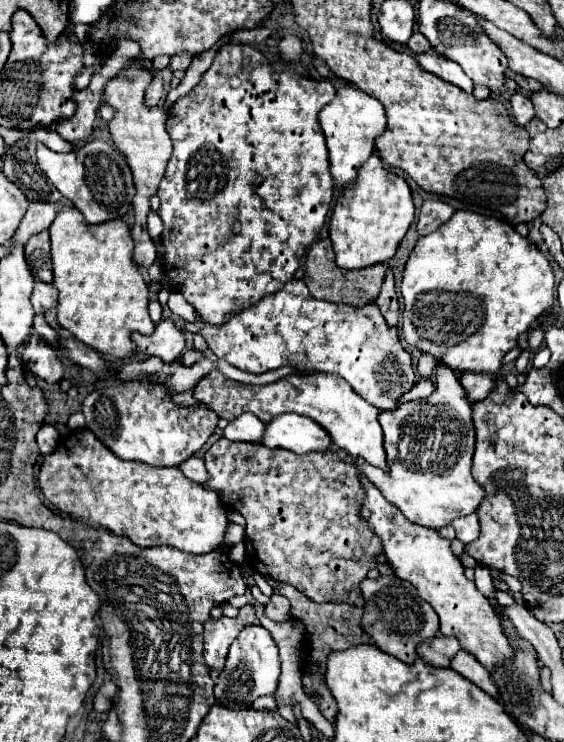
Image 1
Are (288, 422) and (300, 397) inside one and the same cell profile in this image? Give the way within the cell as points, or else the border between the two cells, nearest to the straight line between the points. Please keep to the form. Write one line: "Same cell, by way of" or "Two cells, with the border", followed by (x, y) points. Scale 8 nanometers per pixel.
Two cells, with the border (266, 424), (271, 423), (275, 417), (286, 412), (310, 417), (331, 434), (333, 449)

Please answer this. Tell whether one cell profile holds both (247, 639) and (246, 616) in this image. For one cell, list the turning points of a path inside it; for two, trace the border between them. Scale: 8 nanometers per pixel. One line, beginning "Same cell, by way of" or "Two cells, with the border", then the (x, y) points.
Two cells, with the border (213, 674), (220, 673), (220, 670), (224, 669), (224, 666), (227, 664), (228, 650), (231, 643), (237, 638), (237, 635), (245, 627), (254, 624)

